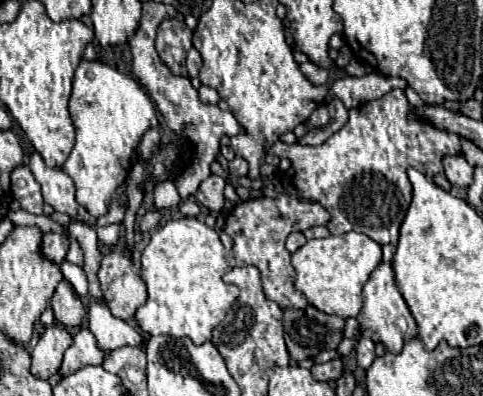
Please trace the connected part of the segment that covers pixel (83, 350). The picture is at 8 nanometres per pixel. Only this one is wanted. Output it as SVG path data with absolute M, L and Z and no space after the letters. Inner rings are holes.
M81 328L75 336L73 336L73 344L67 348L63 364L59 368L61 376L69 376L81 368L85 368L87 364L91 366L101 366L105 356L109 356L109 352L105 352L103 348L99 348L95 336L89 332L89 328Z

